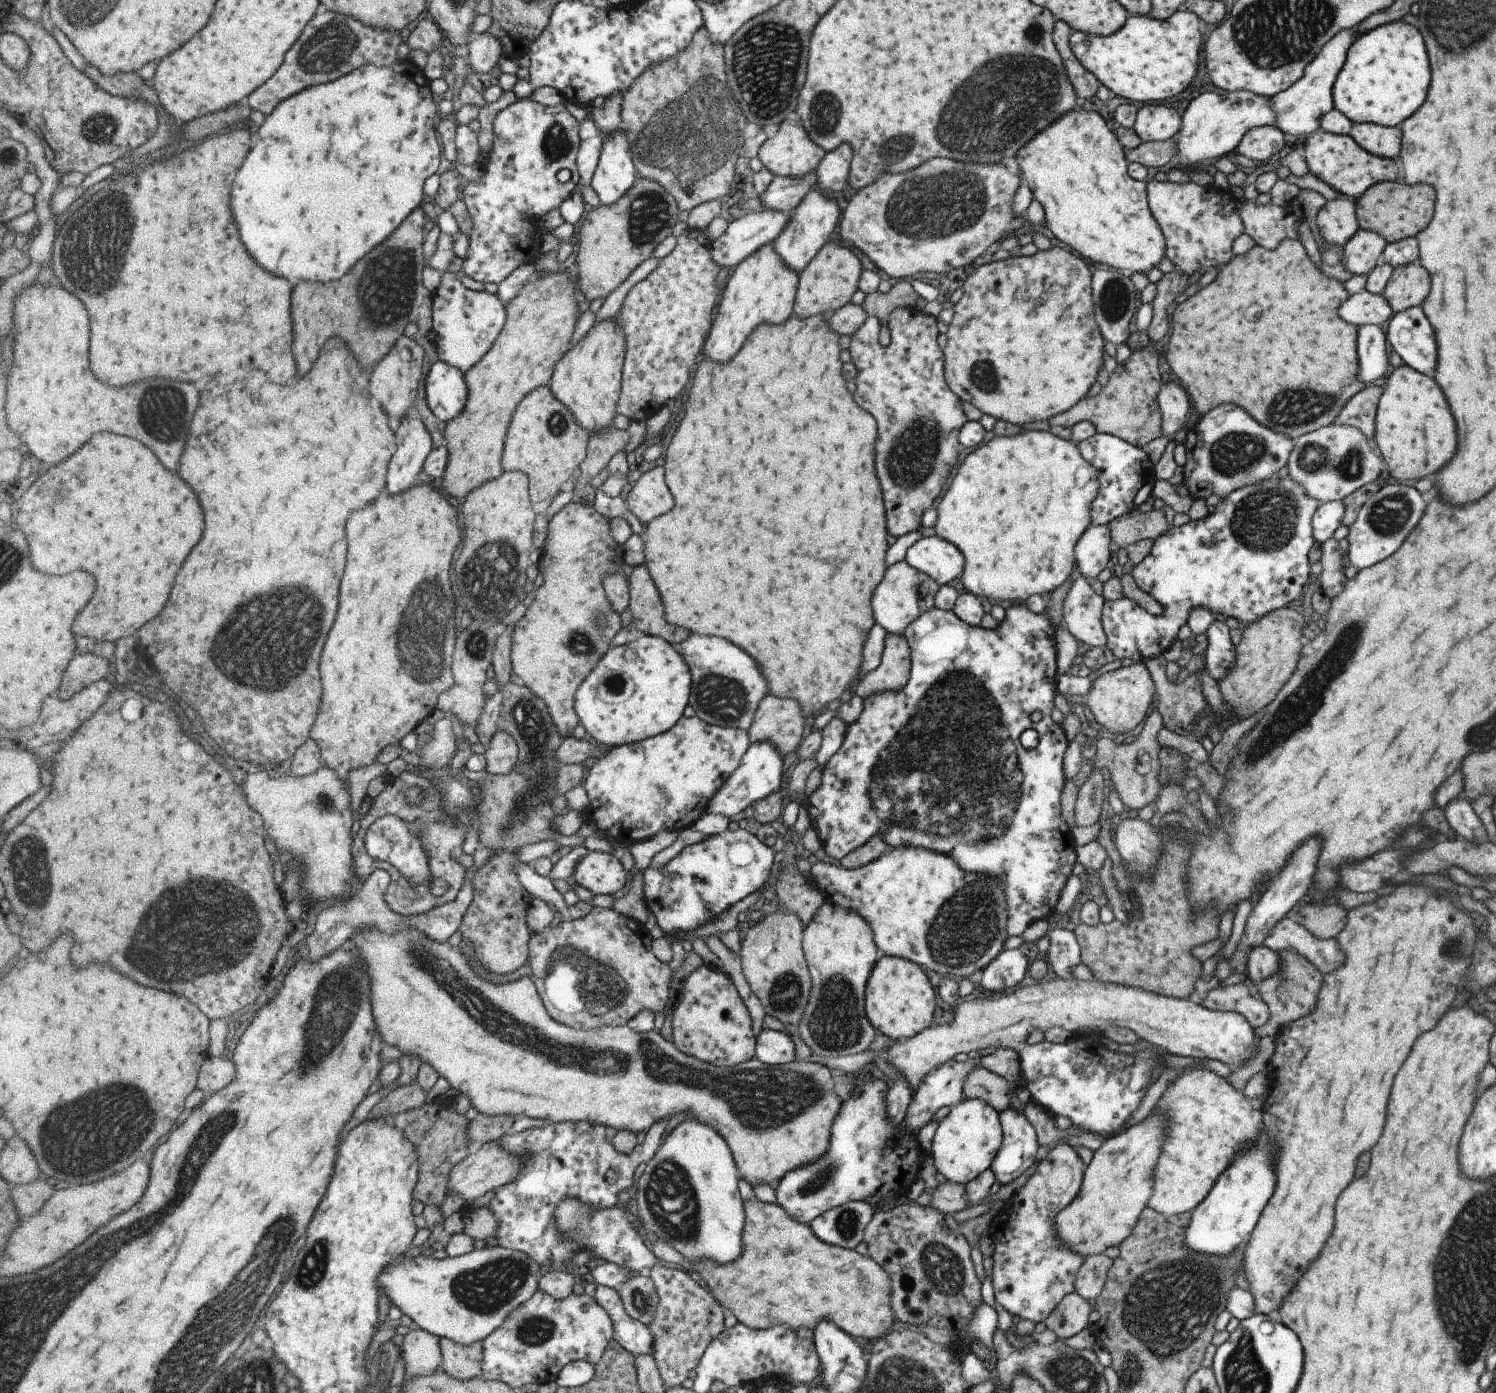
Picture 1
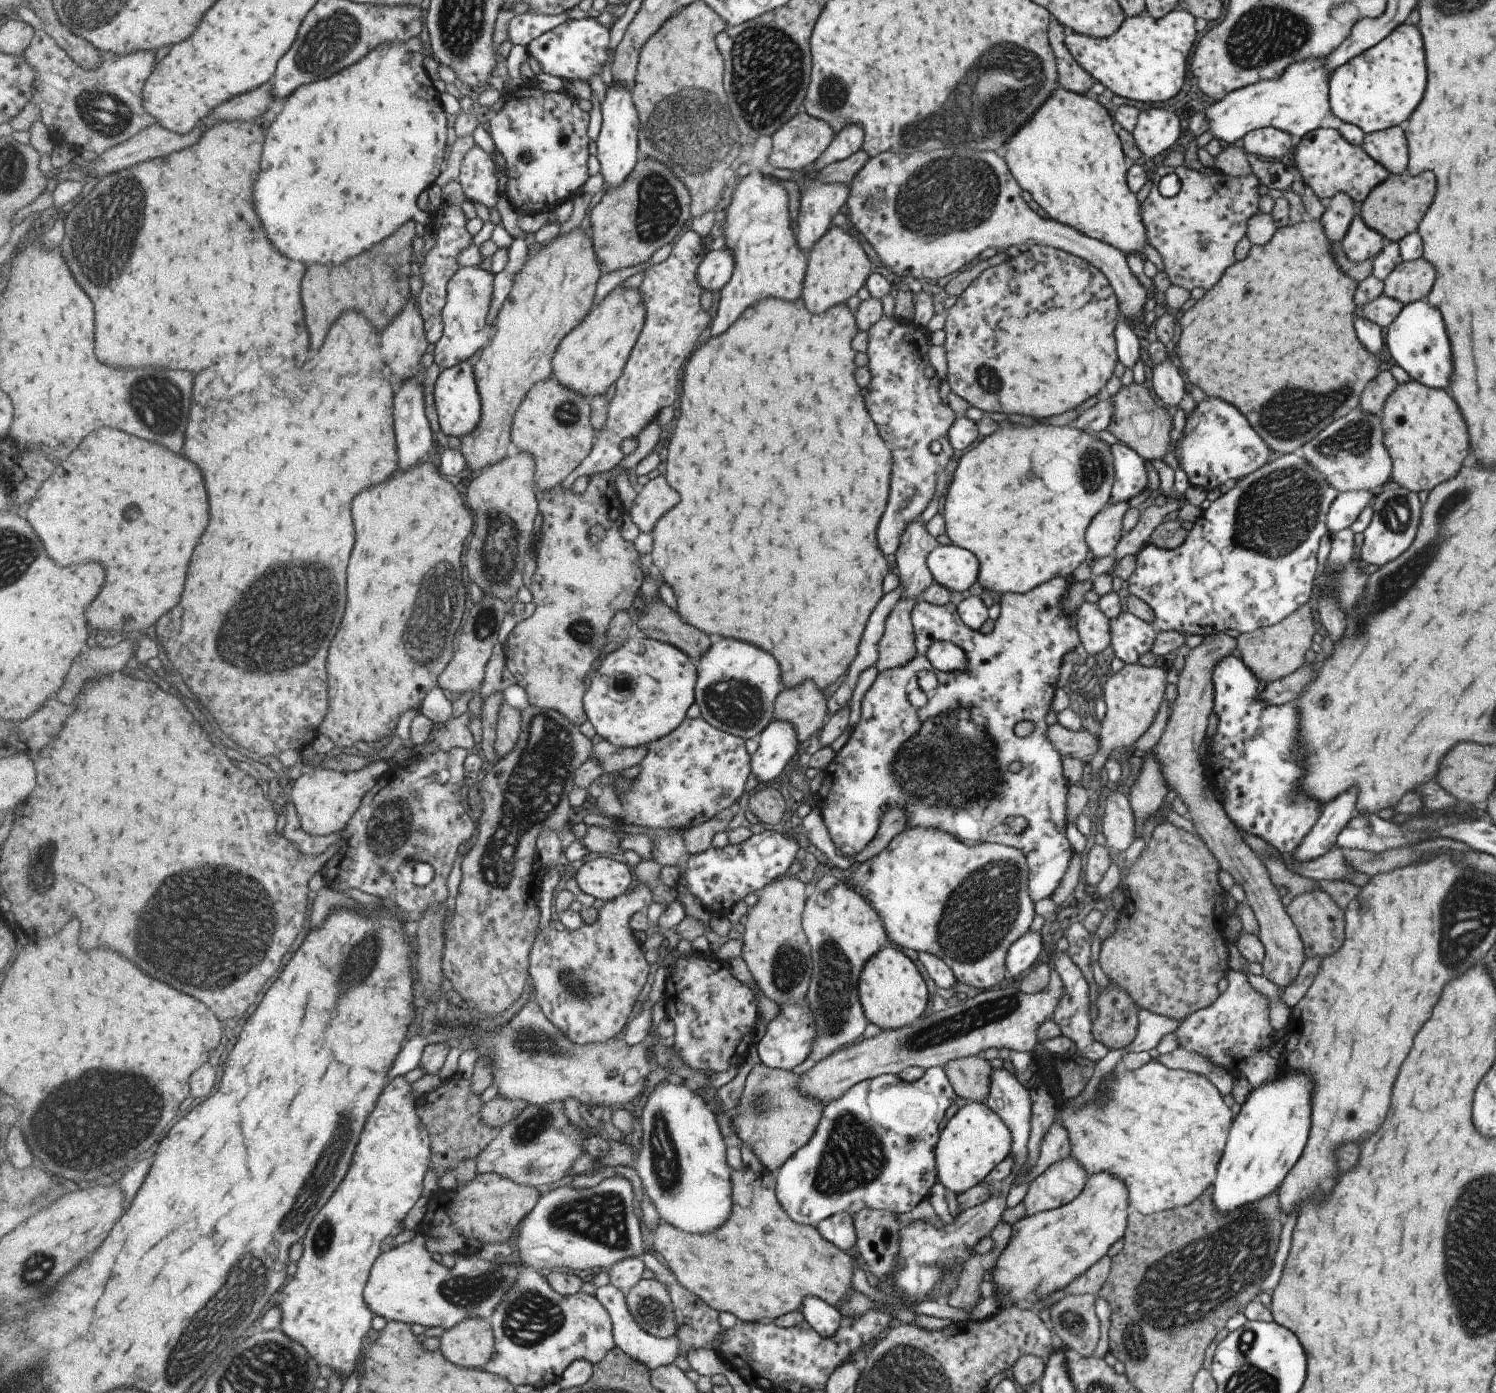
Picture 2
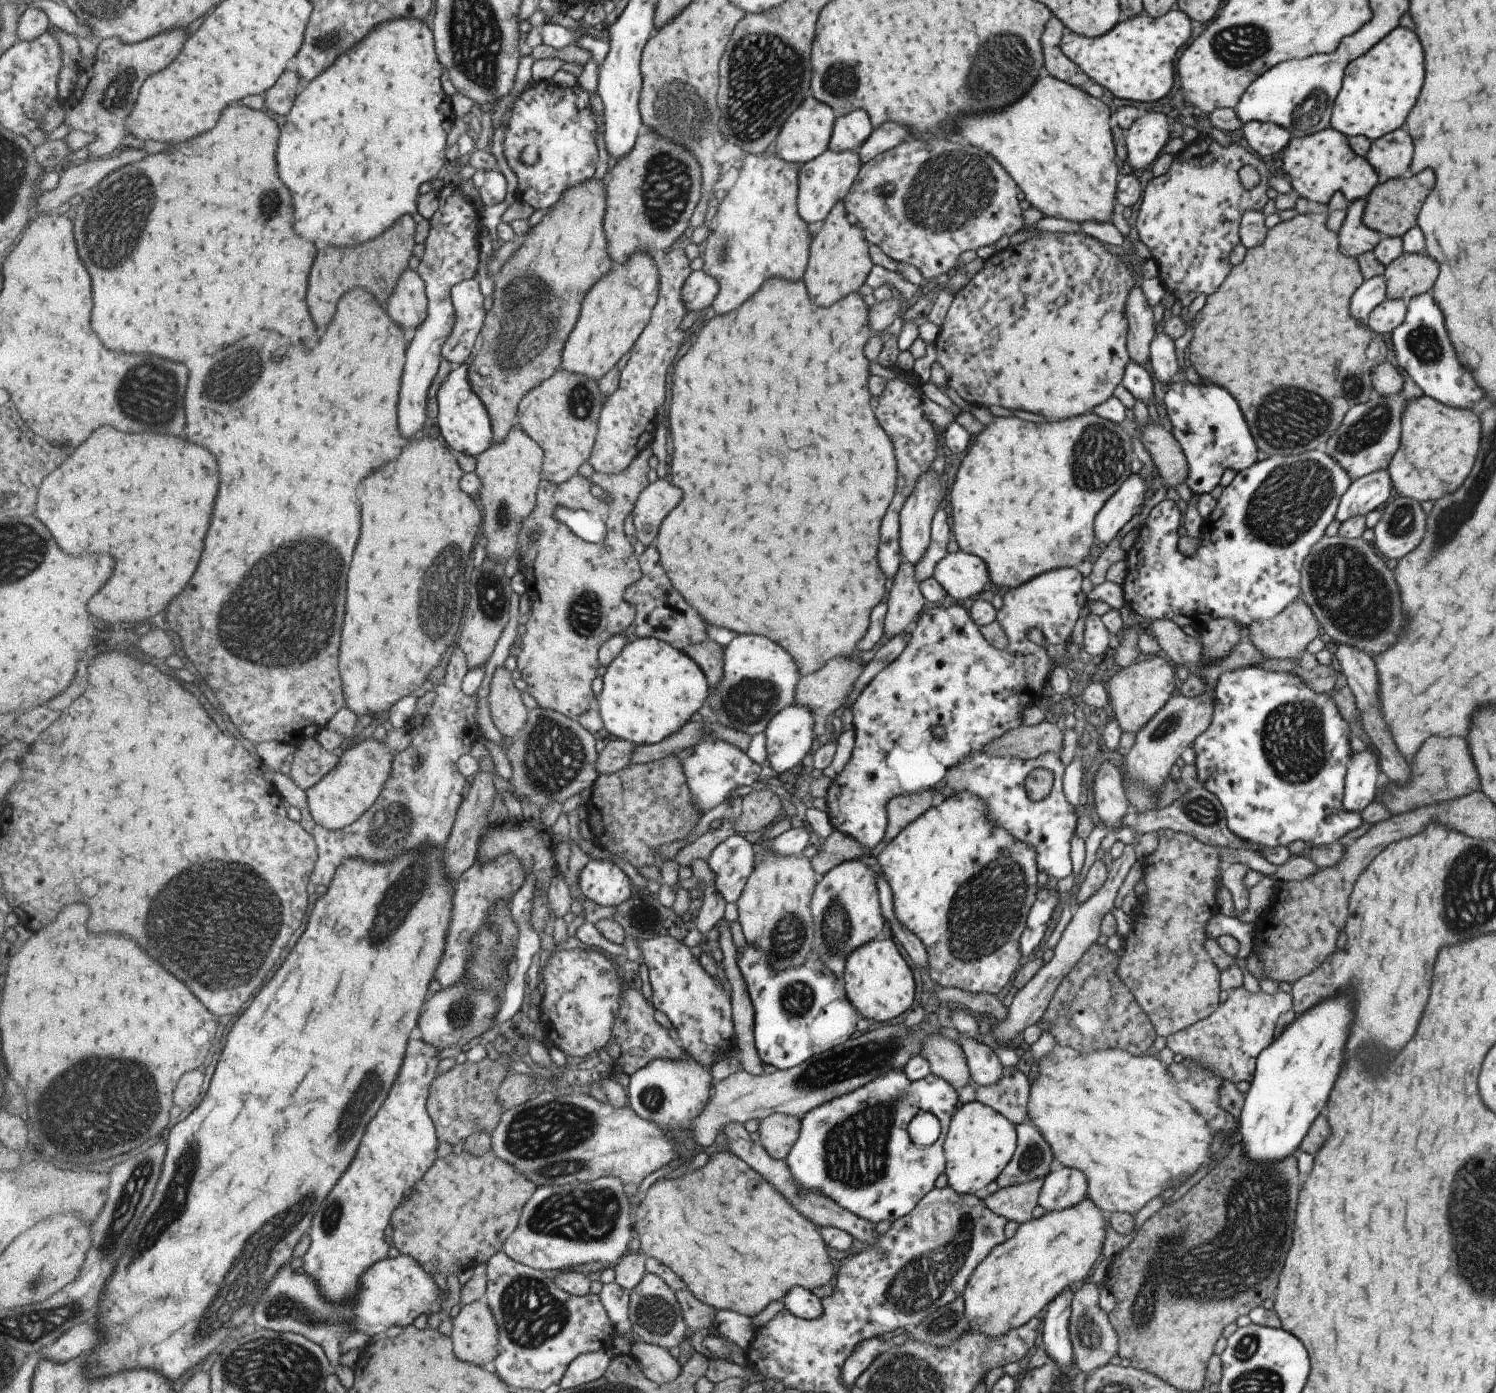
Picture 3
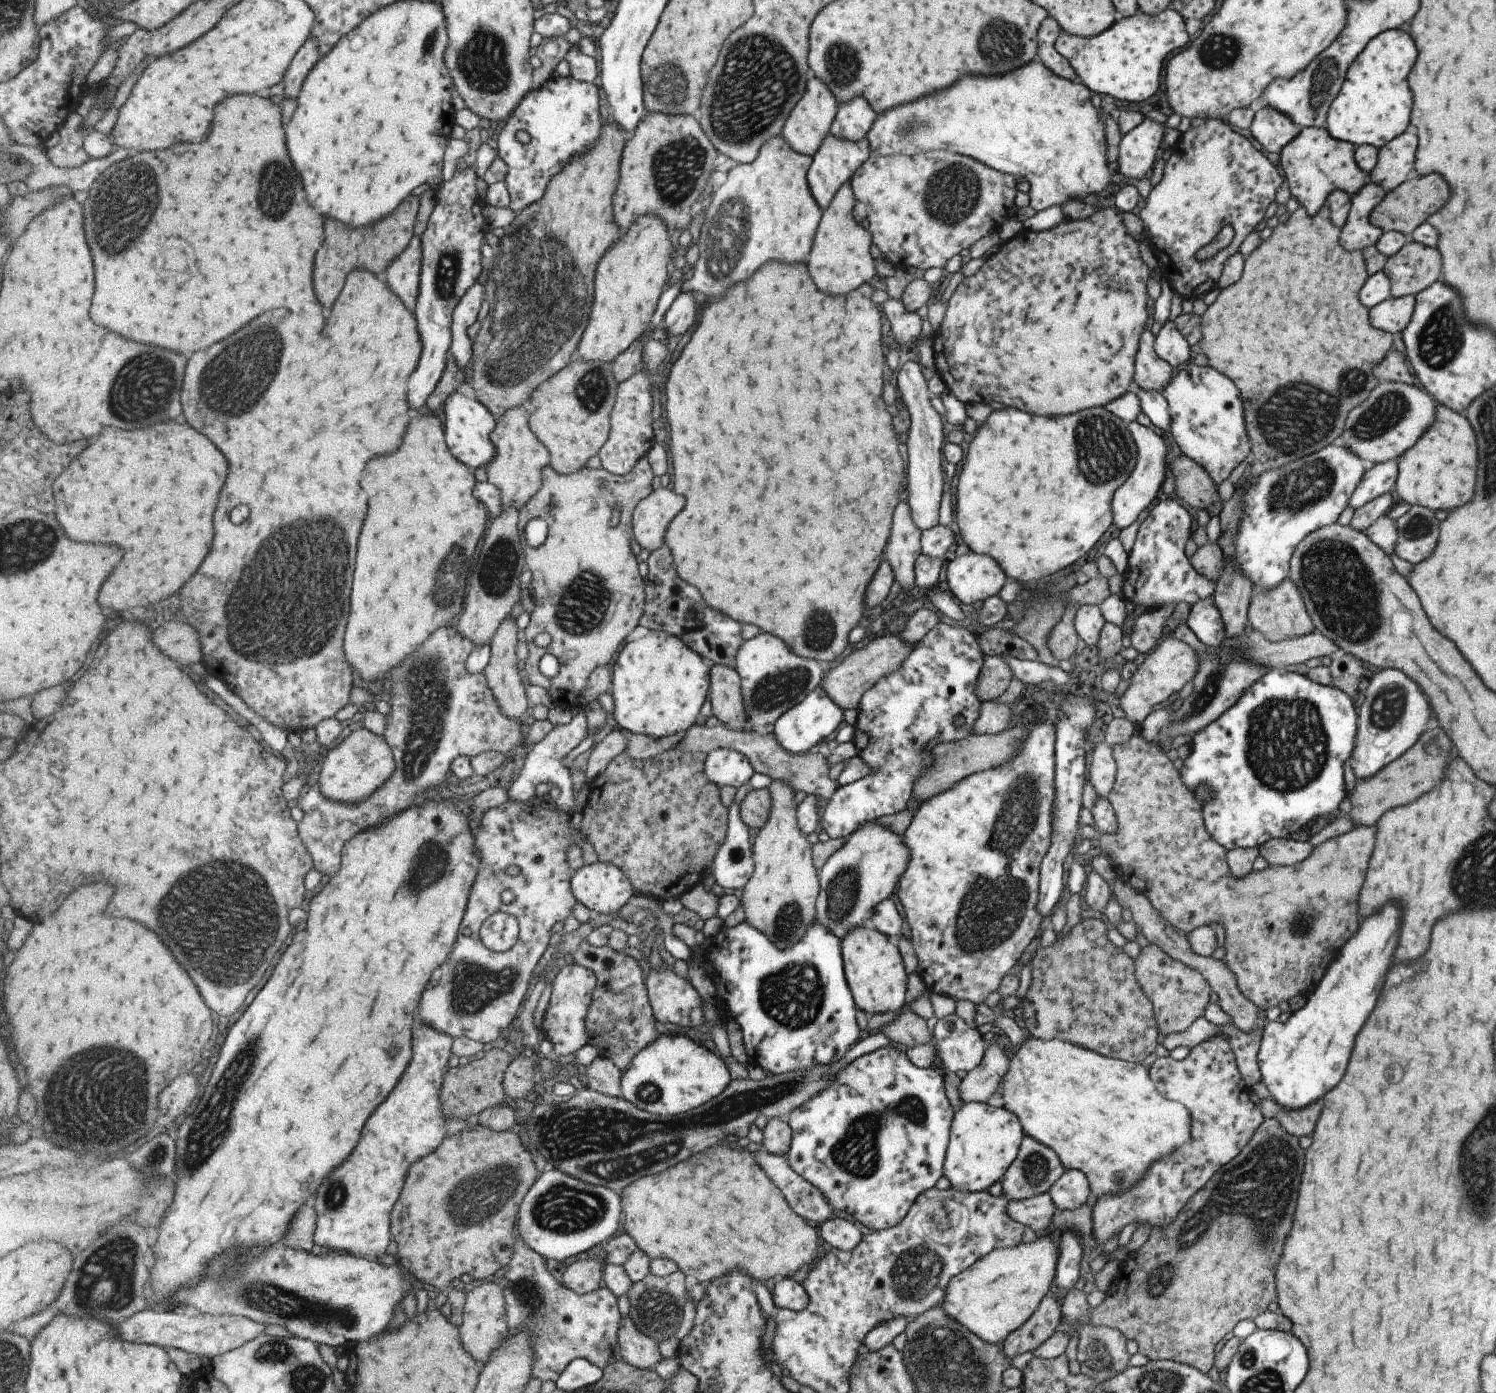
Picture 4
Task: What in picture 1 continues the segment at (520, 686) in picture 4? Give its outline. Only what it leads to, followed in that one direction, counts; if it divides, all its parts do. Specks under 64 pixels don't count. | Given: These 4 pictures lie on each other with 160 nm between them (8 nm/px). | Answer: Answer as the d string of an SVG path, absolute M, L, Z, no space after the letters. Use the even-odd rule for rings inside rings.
M499 731L490 740L484 755L488 760L488 773L509 774L519 760L520 745L509 731Z

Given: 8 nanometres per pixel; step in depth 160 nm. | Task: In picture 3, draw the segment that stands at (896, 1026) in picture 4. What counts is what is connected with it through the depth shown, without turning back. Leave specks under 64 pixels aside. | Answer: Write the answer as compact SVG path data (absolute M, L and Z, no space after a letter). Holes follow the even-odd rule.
M935 1033L920 1046L920 1055L927 1058L930 1072L948 1082L957 1092L966 1082L971 1083L966 1058L961 1047L953 1040Z

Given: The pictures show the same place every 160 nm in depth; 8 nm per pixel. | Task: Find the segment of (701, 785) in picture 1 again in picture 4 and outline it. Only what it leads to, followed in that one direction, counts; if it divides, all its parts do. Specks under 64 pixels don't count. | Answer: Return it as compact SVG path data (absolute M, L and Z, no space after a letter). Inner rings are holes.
M717 749L708 754L705 772L719 788L724 784L741 786L754 773L749 761L744 753L735 749Z

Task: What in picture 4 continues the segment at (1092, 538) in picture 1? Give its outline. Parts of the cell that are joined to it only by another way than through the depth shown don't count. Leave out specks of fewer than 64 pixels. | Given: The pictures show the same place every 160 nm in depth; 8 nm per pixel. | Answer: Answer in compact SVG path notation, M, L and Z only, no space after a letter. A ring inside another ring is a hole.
M1131 421L1126 427L1136 446L1136 463L1125 482L1119 488L1116 488L1112 496L1110 504L1112 522L1117 524L1119 529L1129 526L1141 514L1141 510L1149 508L1149 504L1155 502L1161 496L1161 484L1168 477L1165 464L1167 450L1163 440L1153 431L1153 427L1140 425L1136 421Z

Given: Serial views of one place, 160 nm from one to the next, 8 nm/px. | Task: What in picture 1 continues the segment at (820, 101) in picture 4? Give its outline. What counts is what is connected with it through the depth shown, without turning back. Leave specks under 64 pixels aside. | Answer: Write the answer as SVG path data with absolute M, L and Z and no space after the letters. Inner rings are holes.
M785 120L778 124L771 138L758 148L757 158L774 175L800 177L815 171L824 150L814 143L799 120Z

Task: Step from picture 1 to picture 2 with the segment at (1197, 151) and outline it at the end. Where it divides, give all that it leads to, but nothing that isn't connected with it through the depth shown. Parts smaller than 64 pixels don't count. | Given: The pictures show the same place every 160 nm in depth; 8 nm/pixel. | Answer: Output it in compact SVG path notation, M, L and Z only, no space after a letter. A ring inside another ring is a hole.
M1325 57L1297 60L1289 64L1277 80L1259 80L1255 84L1233 90L1202 109L1212 139L1224 146L1238 145L1247 132L1265 127L1281 130L1291 138L1303 137L1320 128L1321 120L1330 111L1327 92L1330 76L1325 70L1325 64L1321 64L1323 60Z

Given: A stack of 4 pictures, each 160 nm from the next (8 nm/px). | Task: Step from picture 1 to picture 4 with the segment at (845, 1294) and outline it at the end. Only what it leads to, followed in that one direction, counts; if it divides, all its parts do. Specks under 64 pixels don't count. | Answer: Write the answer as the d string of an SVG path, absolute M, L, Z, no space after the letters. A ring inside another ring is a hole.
M715 1145L708 1148L702 1153L697 1153L687 1160L678 1162L676 1165L661 1171L659 1174L651 1174L651 1176L643 1176L639 1180L634 1180L629 1186L626 1186L621 1192L624 1214L623 1225L624 1232L629 1233L638 1244L638 1248L646 1252L652 1259L666 1258L674 1260L680 1270L685 1272L693 1281L707 1285L712 1280L718 1279L719 1276L727 1274L729 1270L733 1270L731 1266L743 1266L745 1272L753 1272L753 1276L757 1276L757 1280L767 1280L771 1276L787 1276L791 1275L807 1262L815 1262L818 1258L817 1245L820 1242L817 1229L807 1224L797 1212L784 1199L783 1193L770 1180L766 1172L753 1160L753 1154L743 1147L734 1150L726 1149L721 1145Z

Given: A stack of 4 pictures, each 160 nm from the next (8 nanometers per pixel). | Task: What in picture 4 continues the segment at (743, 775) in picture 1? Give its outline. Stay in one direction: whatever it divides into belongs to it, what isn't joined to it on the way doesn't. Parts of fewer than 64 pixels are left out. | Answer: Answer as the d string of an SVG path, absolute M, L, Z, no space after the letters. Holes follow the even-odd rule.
M819 686L815 687L803 700L785 711L775 723L768 728L776 741L790 753L802 753L814 750L819 742L831 738L844 723L842 708L839 708L829 695Z

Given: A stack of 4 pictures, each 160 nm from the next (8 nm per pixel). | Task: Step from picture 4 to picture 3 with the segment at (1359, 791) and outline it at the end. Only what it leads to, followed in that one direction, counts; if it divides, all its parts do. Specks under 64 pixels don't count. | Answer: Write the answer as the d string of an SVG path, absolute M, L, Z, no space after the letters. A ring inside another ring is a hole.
M1429 736L1429 740L1425 740L1425 744L1421 744L1421 748L1417 750L1417 754L1413 756L1413 760L1409 762L1409 788L1407 784L1403 786L1393 786L1387 784L1381 790L1381 800L1375 798L1375 802L1387 808L1389 814L1403 814L1409 810L1415 810L1419 806L1435 805L1458 799L1463 795L1479 790L1478 774L1475 774L1475 768L1471 764L1471 756L1465 748L1465 742L1457 736ZM1477 786L1477 788L1473 788ZM1473 788L1473 790L1471 790Z

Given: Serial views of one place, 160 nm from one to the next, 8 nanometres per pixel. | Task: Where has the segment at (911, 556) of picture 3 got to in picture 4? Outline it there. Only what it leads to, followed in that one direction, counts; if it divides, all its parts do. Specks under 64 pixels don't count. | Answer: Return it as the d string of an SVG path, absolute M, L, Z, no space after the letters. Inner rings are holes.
M905 361L899 368L897 376L895 378L896 389L899 390L900 398L899 404L903 404L904 408L907 409L909 415L909 426L905 436L903 438L903 448L905 448L905 464L907 464L907 484L905 484L905 500L910 510L910 517L912 518L913 524L920 528L922 531L925 528L937 525L937 510L940 507L941 500L941 486L943 486L943 472L942 468L945 467L942 458L942 444L945 441L946 428L943 425L942 418L940 415L931 407L929 400L931 395L927 390L926 380L921 375L921 369L918 362Z

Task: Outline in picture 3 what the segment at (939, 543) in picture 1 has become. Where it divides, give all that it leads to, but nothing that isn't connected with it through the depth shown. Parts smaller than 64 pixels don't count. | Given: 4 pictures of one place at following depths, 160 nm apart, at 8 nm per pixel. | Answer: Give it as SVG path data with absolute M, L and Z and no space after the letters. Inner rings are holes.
M961 550L947 553L935 565L931 577L955 600L979 595L981 588L991 583L984 560Z

